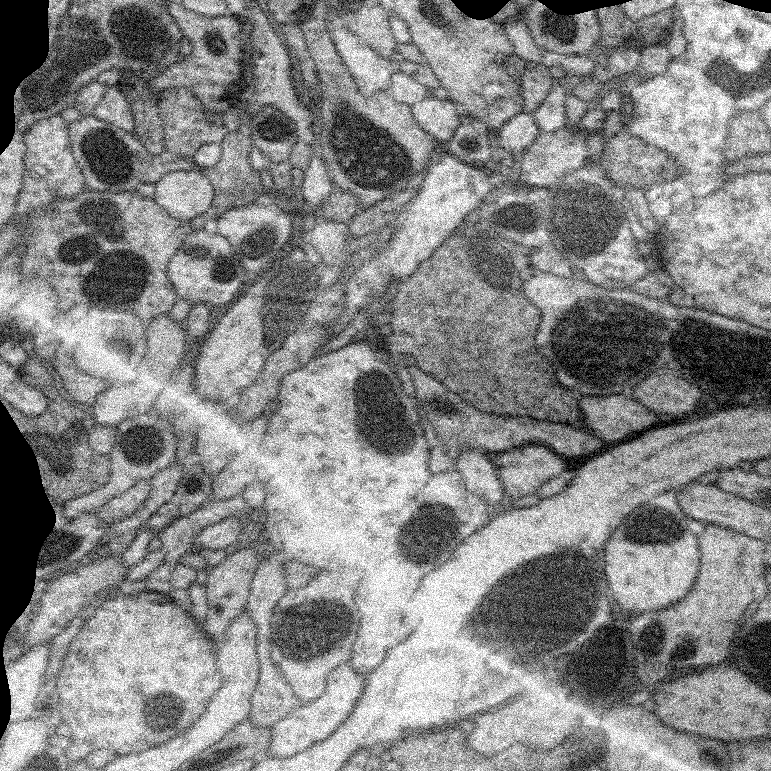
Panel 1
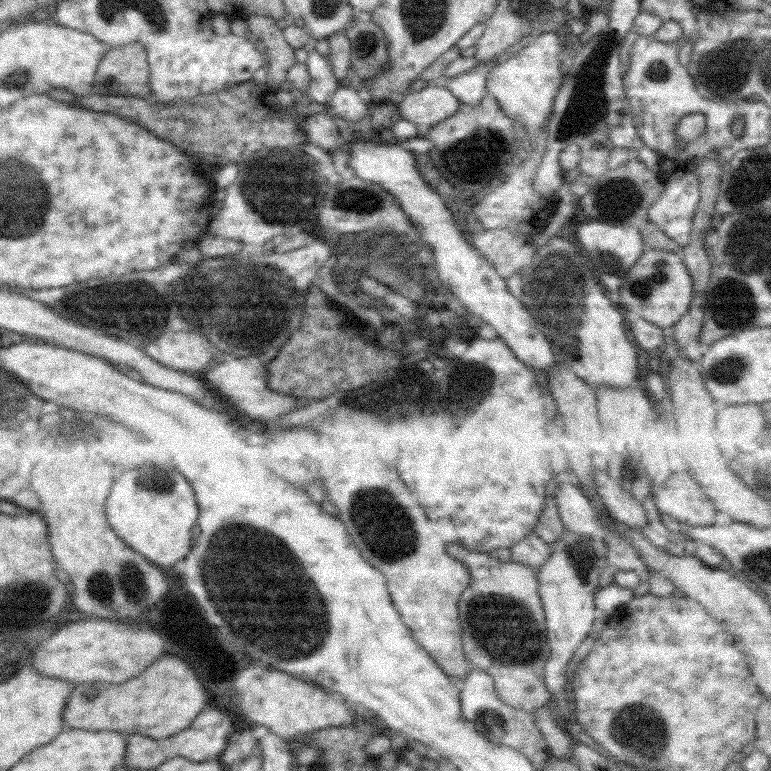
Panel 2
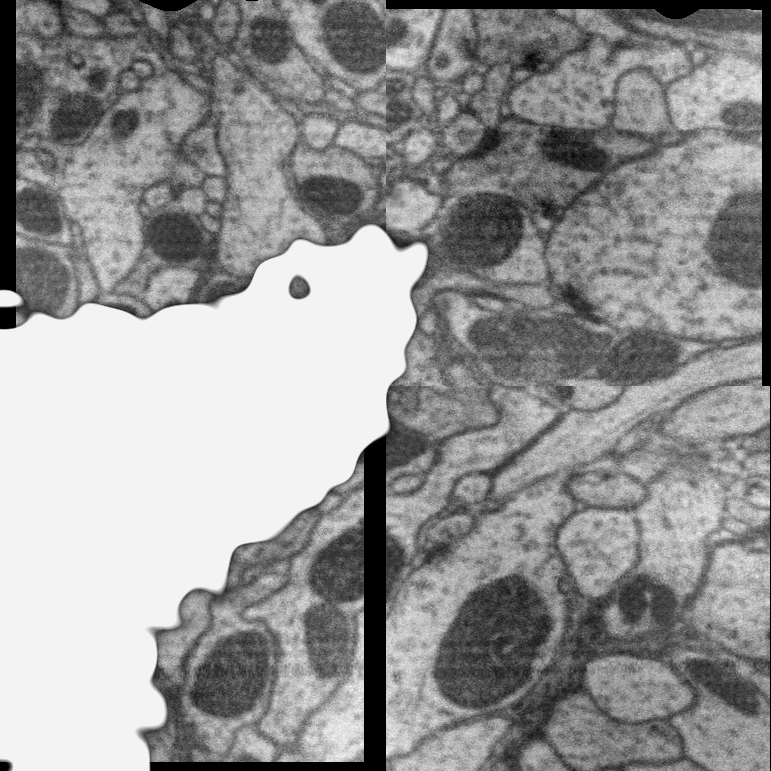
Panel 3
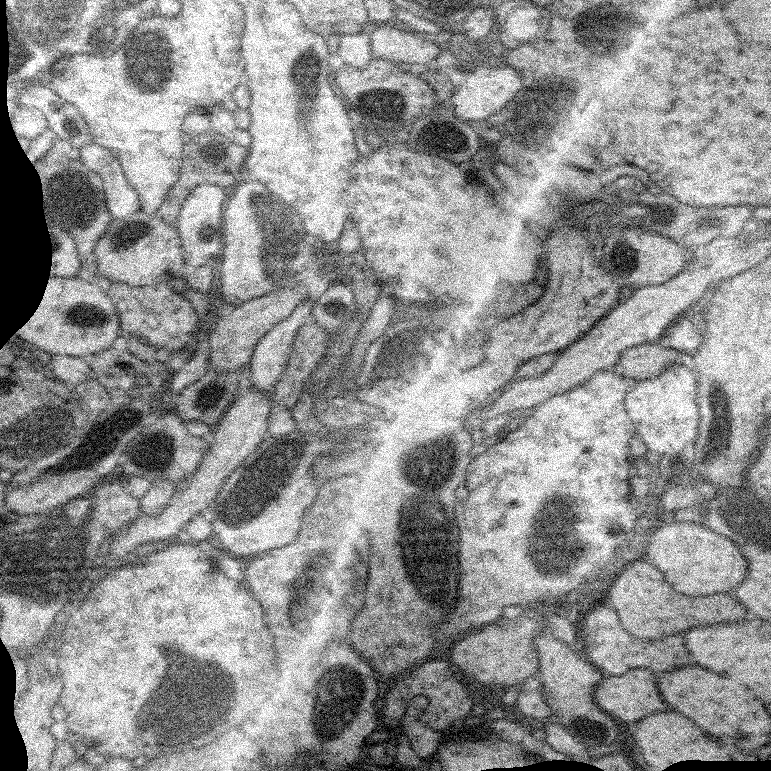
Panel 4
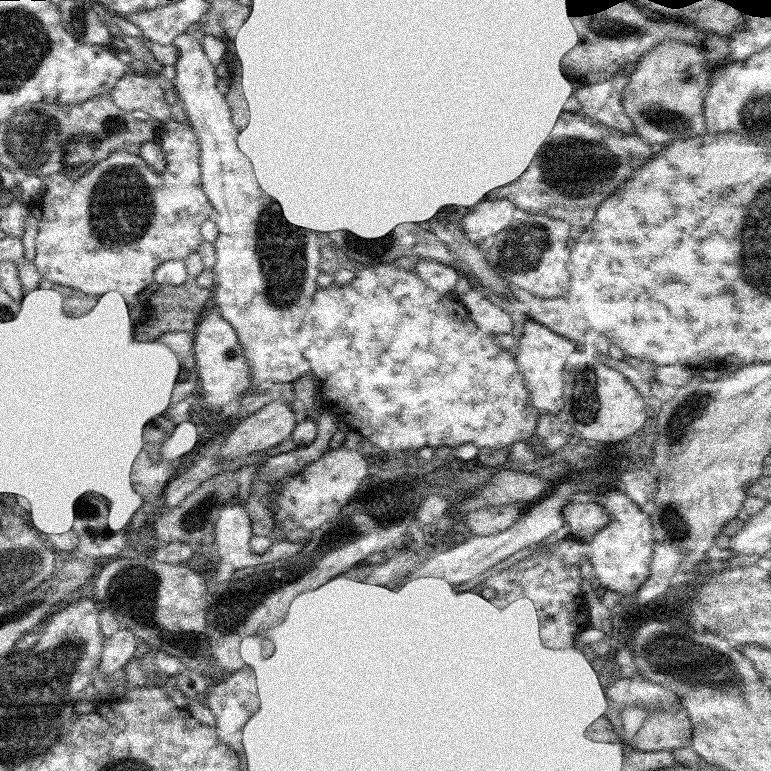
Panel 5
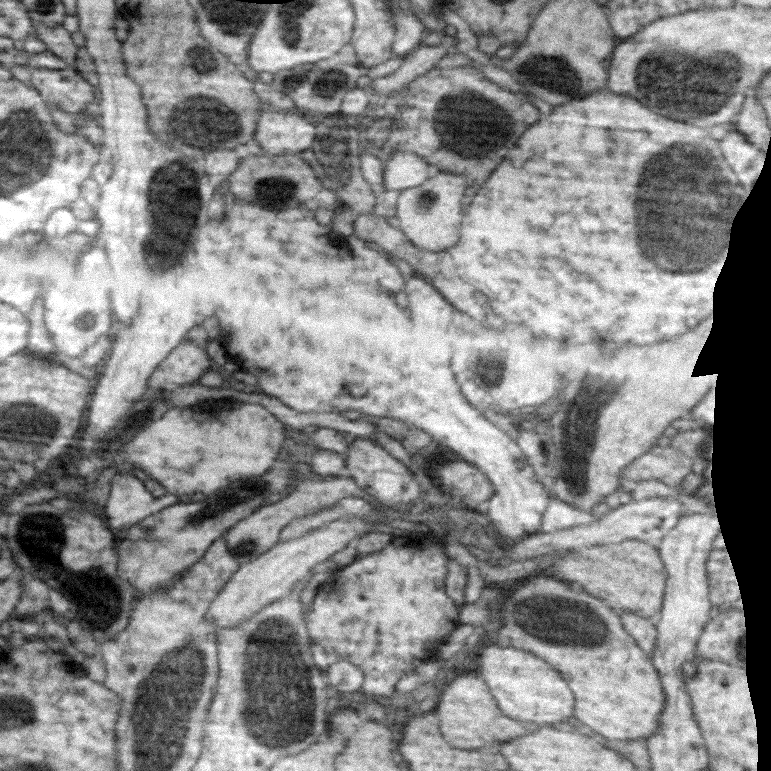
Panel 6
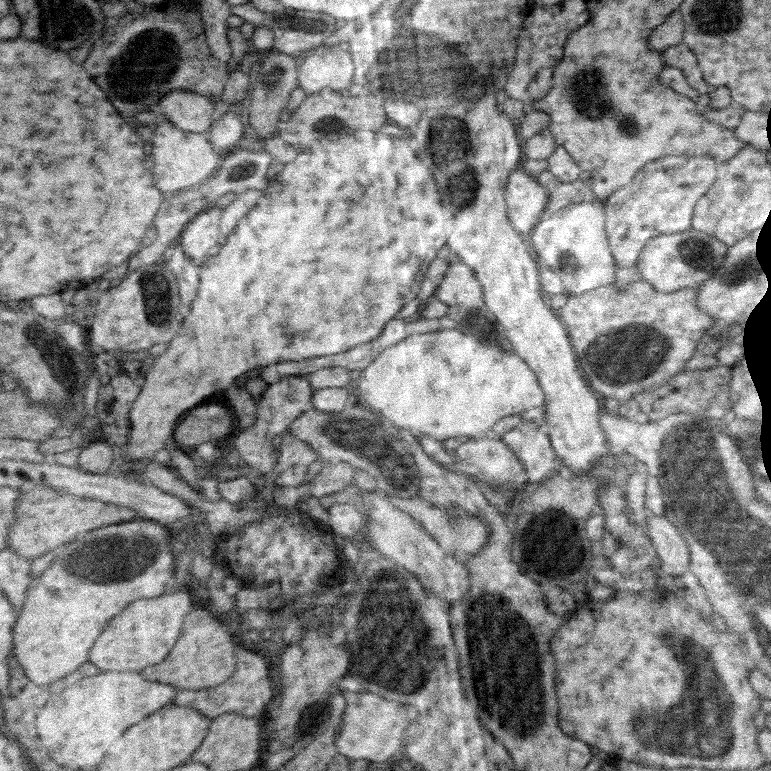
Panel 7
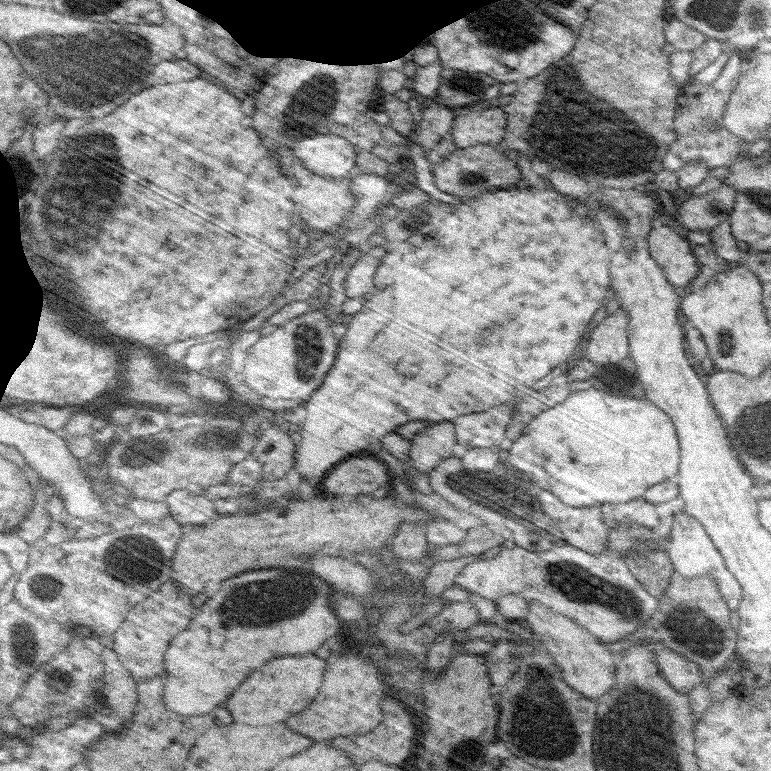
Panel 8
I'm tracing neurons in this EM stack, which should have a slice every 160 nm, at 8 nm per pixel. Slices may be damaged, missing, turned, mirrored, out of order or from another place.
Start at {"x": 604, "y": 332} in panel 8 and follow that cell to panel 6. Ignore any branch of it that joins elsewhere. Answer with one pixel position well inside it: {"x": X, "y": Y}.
{"x": 185, "y": 366}

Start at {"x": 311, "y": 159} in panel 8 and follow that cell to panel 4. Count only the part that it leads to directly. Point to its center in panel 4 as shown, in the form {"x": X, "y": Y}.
{"x": 487, "y": 90}

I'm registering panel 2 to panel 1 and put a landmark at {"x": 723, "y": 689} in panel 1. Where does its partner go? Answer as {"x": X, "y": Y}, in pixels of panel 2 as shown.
{"x": 62, "y": 642}

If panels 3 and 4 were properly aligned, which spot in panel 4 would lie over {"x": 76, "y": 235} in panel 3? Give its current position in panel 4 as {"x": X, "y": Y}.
{"x": 114, "y": 152}

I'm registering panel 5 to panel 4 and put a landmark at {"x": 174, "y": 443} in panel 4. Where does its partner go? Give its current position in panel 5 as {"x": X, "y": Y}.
{"x": 146, "y": 579}

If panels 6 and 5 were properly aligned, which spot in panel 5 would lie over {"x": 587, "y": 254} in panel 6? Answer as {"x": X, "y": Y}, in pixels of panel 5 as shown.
{"x": 697, "y": 281}

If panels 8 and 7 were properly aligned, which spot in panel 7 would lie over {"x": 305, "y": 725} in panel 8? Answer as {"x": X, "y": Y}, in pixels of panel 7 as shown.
{"x": 169, "y": 671}

